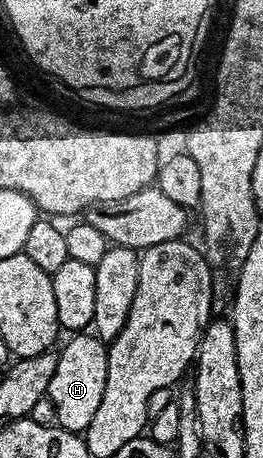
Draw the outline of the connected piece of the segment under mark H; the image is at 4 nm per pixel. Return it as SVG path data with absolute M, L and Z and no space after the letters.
M75 334L70 339L73 345L78 346L76 353L74 356L60 354L57 358L57 370L53 370L46 399L51 400L55 407L54 423L58 427L83 434L101 404L101 394L105 394L108 345L94 334Z

